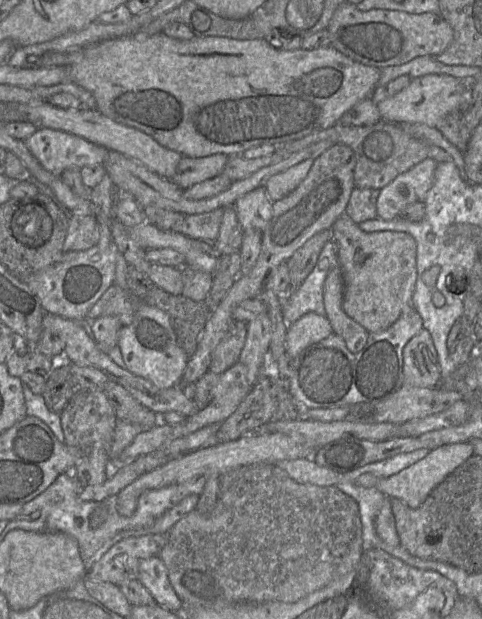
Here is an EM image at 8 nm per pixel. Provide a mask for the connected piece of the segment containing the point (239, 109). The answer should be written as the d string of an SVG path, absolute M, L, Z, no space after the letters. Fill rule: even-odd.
M164 32L154 35L127 35L104 40L82 49L82 57L68 66L69 75L73 82L90 91L96 100L96 109L114 121L134 127L151 136L160 145L174 150L185 157L201 158L217 153L227 156L240 155L246 149L273 143L286 143L300 139L312 132L325 130L334 126L341 116L358 102L369 97L377 87L381 69L357 62L333 46L319 47L306 50L277 49L265 39L239 40L220 36L194 36L191 39L176 39Z

